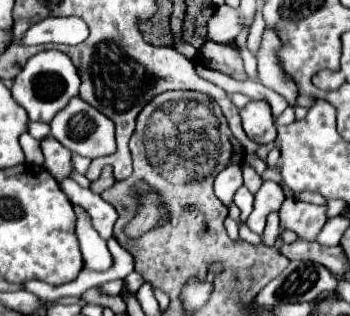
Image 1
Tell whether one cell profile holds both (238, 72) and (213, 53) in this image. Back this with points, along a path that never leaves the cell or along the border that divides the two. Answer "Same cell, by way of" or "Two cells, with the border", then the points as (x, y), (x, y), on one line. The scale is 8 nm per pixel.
Same cell, by way of (238, 69)

